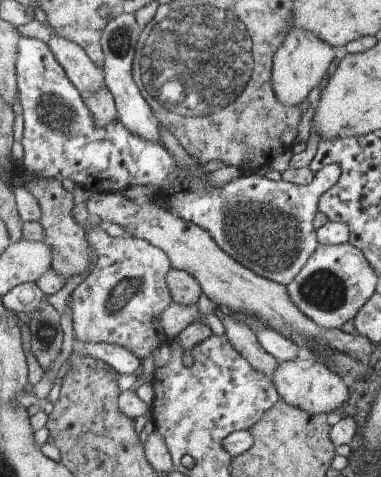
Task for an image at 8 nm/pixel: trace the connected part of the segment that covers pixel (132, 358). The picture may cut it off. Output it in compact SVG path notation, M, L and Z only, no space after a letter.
M83 344L83 347L75 349L73 353L103 360L120 374L135 373L141 367L141 359L135 352L117 344Z

